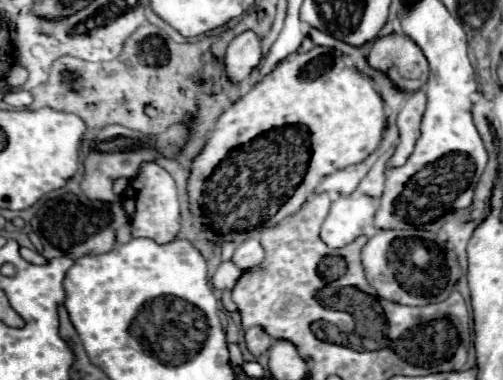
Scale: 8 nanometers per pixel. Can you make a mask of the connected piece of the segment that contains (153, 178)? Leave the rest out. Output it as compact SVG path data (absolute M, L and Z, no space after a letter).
M144 163L138 177L128 183L128 189L124 191L124 209L132 219L132 235L134 237L148 237L156 243L168 243L176 239L180 231L180 199L178 199L178 187L170 173L162 169L158 163Z

